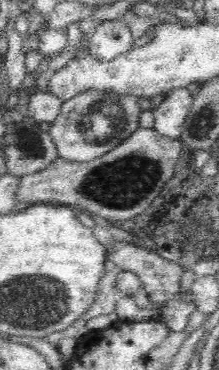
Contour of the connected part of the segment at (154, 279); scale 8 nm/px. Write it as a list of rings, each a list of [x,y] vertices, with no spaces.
[[[115,242],[115,249],[115,253],[110,257],[113,263],[119,266],[120,269],[133,270],[140,277],[142,284],[145,286],[144,291],[149,292],[154,300],[171,301],[177,298],[180,289],[180,280],[182,280],[182,274],[186,270],[182,268],[180,264],[161,258],[151,247],[142,249],[133,244]]]

